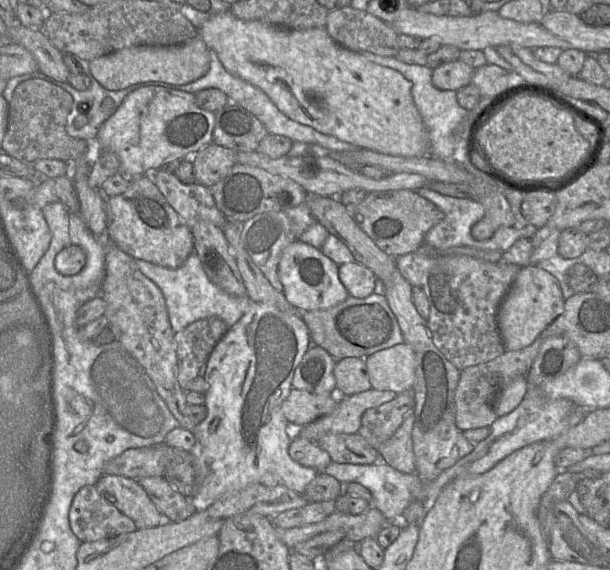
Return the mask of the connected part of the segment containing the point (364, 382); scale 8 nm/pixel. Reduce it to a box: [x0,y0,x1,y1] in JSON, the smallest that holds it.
[334,358,372,398]

